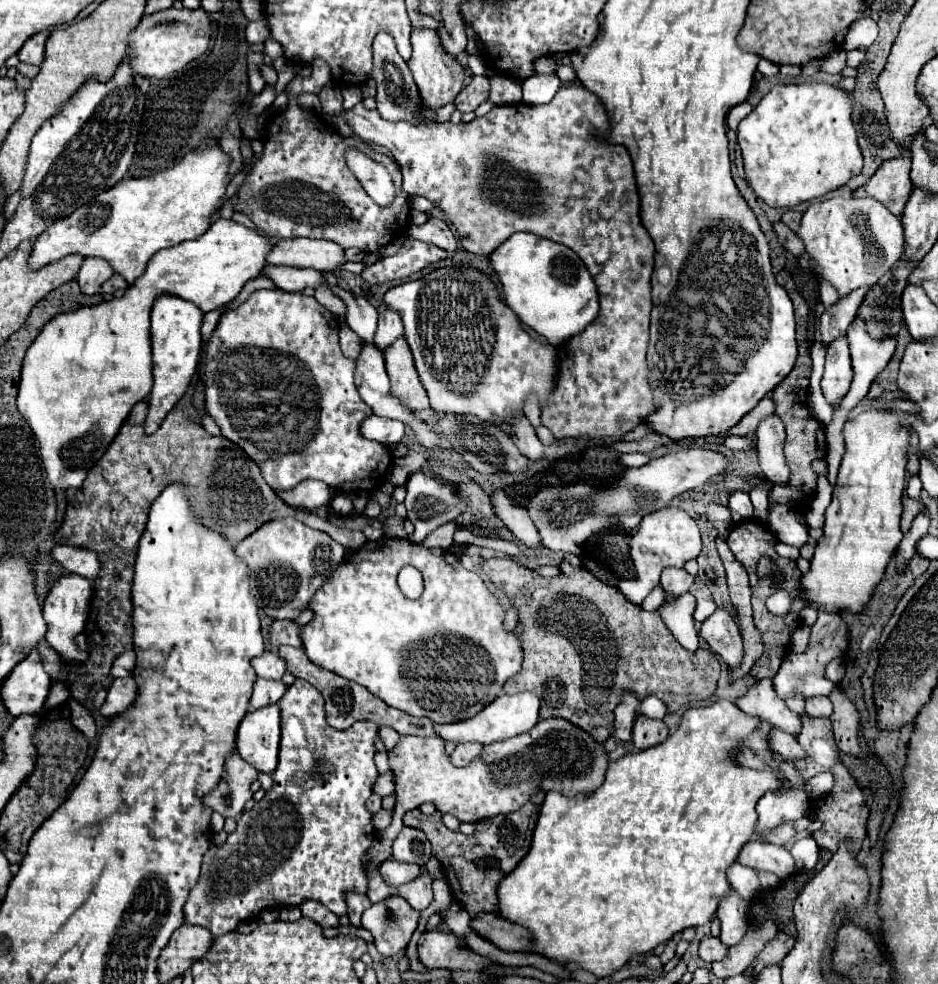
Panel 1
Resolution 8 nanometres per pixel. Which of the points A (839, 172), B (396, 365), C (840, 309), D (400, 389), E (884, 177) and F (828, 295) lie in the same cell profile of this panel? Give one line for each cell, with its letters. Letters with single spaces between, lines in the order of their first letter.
A
B D
C
E
F

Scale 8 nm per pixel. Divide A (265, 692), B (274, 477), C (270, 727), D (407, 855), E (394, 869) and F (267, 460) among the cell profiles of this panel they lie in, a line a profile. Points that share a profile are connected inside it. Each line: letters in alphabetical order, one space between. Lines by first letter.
A
B F
C
D
E

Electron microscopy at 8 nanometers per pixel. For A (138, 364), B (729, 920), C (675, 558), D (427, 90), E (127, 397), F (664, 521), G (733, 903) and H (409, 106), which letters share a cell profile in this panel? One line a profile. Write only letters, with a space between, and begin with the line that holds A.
A E
B G
C F
D
H

